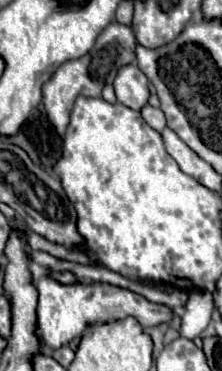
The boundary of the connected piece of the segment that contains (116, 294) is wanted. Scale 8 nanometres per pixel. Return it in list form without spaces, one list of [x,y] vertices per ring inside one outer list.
[[[44,274],[38,278],[36,288],[40,292],[38,300],[38,334],[44,342],[44,348],[60,348],[62,344],[68,344],[72,338],[82,336],[88,324],[96,322],[110,322],[126,316],[136,316],[142,326],[150,328],[160,322],[168,322],[172,318],[172,310],[162,304],[154,304],[146,300],[142,294],[136,294],[132,290],[112,286],[106,282],[74,282],[74,284],[62,284],[54,280],[50,274]]]

